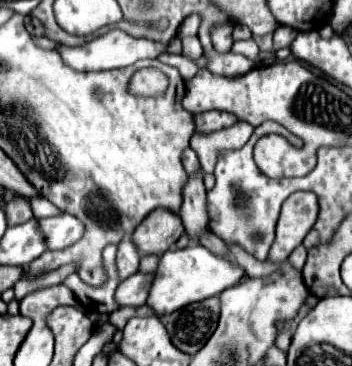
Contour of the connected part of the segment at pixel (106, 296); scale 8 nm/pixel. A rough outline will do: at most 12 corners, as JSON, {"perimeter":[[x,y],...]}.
{"perimeter":[[116,245],[104,247],[106,281],[84,283],[76,273],[64,285],[86,311],[116,311]]}

